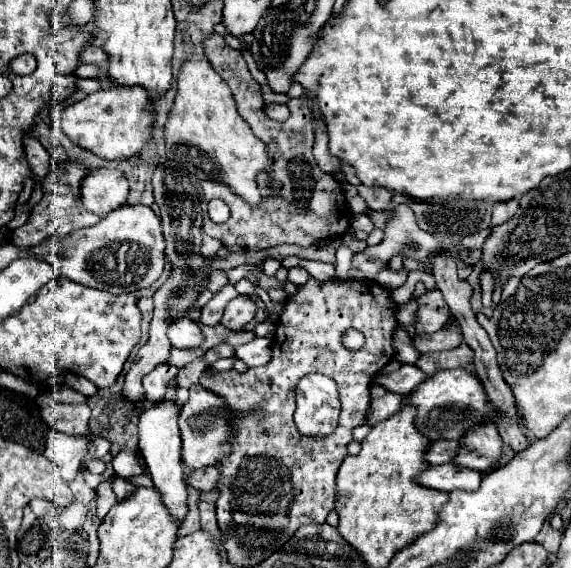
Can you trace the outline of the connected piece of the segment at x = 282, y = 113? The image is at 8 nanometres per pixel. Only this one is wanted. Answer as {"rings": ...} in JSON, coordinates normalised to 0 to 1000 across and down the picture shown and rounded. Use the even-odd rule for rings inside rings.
{"rings":[[[468,183],[464,187],[464,199],[473,210],[483,213],[499,213],[508,204],[508,195],[501,183]]]}

